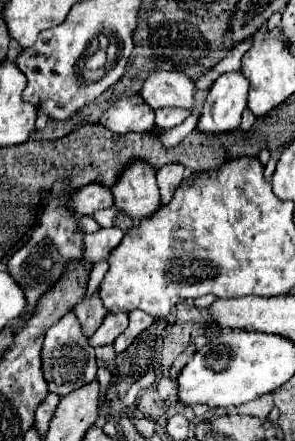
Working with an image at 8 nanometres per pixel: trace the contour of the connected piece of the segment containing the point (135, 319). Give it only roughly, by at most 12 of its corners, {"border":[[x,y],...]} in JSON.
{"border":[[144,311],[130,313],[130,325],[114,341],[116,353],[126,351],[154,317]]}

